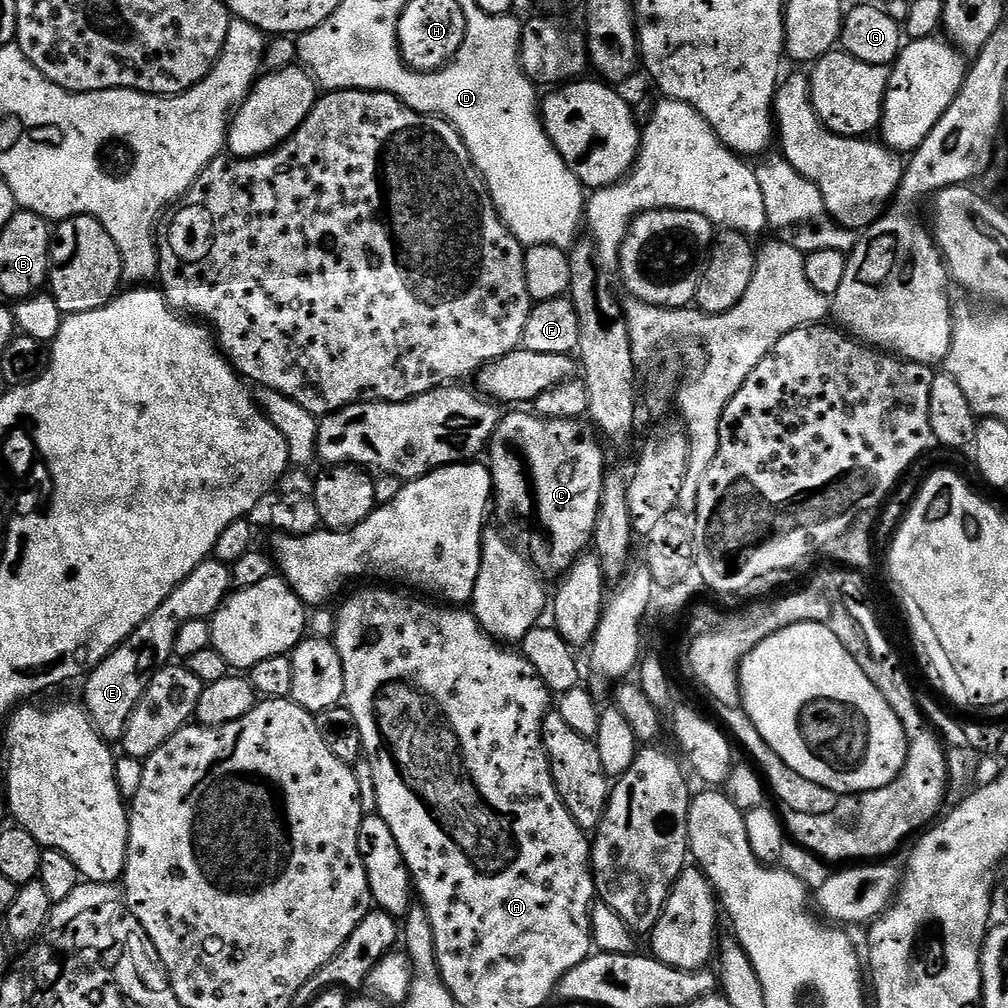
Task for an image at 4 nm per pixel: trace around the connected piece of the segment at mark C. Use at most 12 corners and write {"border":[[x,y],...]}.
{"border":[[512,410],[486,449],[499,527],[545,577],[592,544],[606,448]]}

